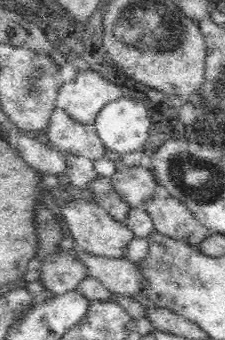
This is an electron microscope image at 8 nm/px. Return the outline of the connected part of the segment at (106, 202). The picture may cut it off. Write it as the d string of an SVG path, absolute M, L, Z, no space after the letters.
M99 175L93 182L89 182L86 189L93 198L93 202L115 217L115 220L124 220L127 214L131 212L131 205L116 190L112 176Z

